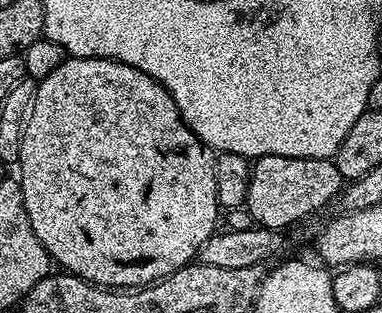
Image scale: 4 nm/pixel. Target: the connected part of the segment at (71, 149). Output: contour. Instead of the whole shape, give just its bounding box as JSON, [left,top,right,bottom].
[17,56,221,289]

